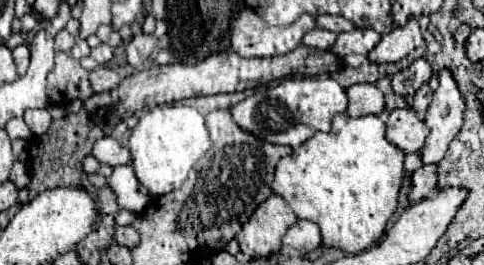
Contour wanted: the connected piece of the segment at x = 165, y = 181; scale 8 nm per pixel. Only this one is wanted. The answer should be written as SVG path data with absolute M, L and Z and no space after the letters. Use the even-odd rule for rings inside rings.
M248 89L206 97L194 96L148 110L140 118L138 126L132 130L132 136L128 140L132 152L132 168L140 184L144 184L152 196L162 196L178 188L184 188L184 194L190 194L198 172L210 162L208 152L212 150L212 138L206 124L206 116L212 110L230 110L236 103L252 94L254 90ZM202 110L208 112L204 114Z

